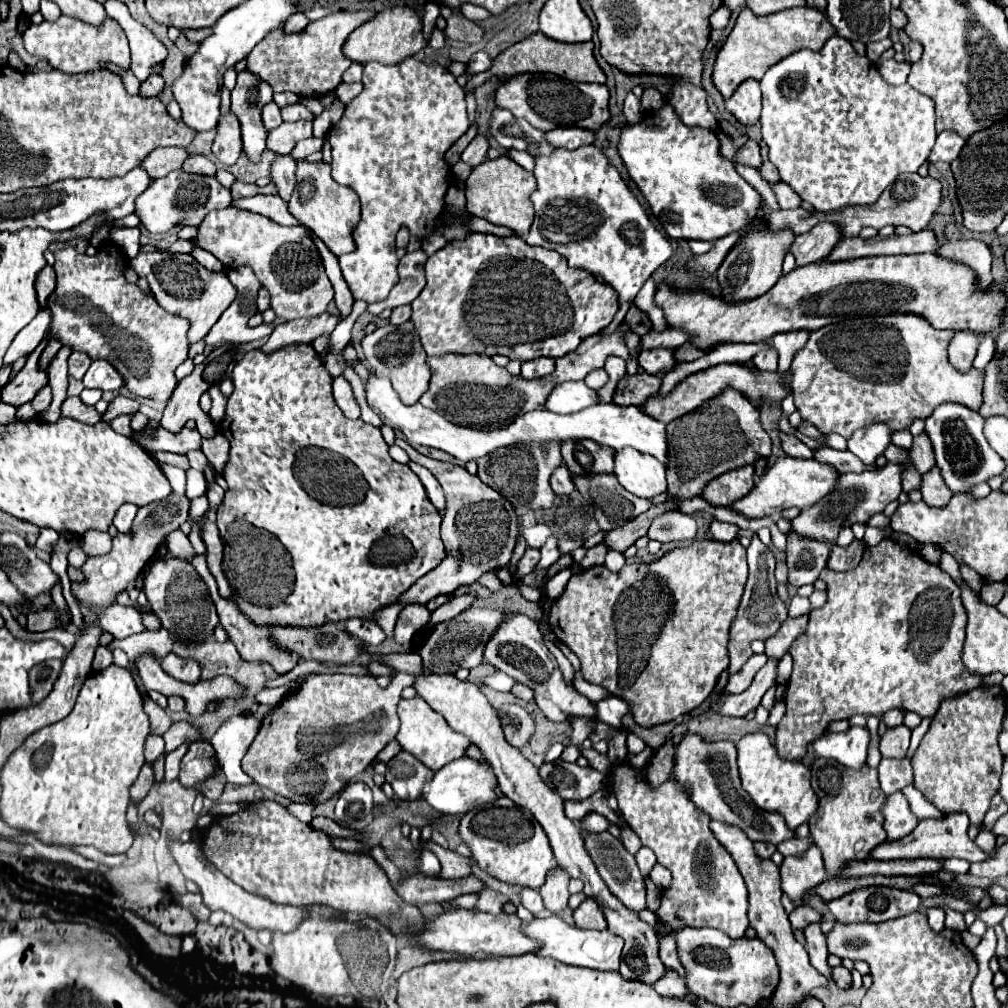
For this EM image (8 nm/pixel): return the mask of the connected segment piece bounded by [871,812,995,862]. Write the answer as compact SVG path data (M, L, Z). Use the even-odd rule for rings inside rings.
M955 812L955 814L945 814L939 820L921 820L917 824L917 828L905 836L903 840L895 840L895 842L883 842L881 846L877 846L871 852L871 858L875 860L897 860L897 858L965 858L969 862L983 862L989 860L991 856L995 856L995 848L991 852L983 852L969 836L967 836L967 826L969 826L969 818L963 812Z

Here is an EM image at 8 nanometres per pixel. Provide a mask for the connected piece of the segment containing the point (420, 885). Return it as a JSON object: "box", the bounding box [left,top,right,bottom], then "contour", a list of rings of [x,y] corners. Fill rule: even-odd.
{"box":[395,876,485,904],"contour":[[[465,876],[459,880],[437,880],[437,878],[407,878],[399,888],[395,888],[403,900],[411,904],[419,902],[445,902],[461,894],[479,892],[485,886],[475,876]]]}

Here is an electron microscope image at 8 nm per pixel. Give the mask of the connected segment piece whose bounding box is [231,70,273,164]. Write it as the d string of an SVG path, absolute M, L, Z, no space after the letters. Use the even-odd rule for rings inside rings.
M243 70L237 76L237 86L231 92L231 112L237 116L241 124L243 150L247 158L255 164L261 160L267 140L267 130L261 120L261 110L271 100L273 100L273 90L263 80L259 80L247 70Z

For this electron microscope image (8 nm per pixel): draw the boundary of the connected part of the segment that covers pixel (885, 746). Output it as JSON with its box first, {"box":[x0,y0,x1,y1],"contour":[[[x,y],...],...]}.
{"box":[879,724,911,758],"contour":[[[904,724],[889,728],[879,742],[879,752],[883,754],[883,758],[905,758],[910,739],[911,730]]]}

